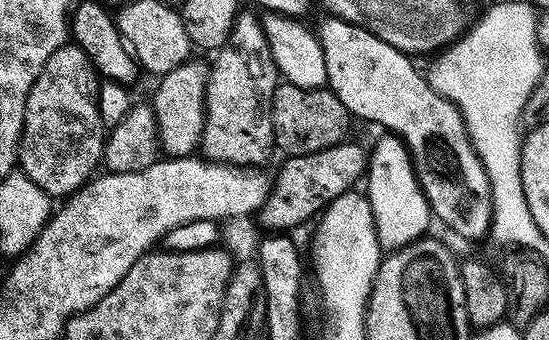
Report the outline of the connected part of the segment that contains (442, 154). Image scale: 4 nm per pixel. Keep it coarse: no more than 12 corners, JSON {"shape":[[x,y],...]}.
{"shape":[[327,16],[328,89],[405,143],[432,215],[485,238],[460,110],[406,51]]}

